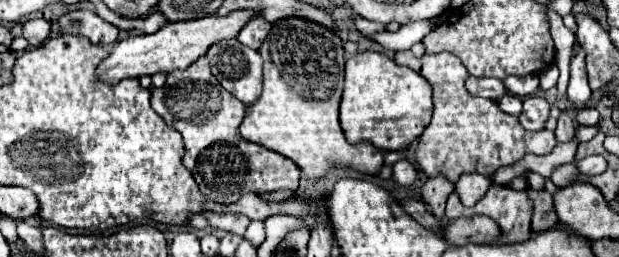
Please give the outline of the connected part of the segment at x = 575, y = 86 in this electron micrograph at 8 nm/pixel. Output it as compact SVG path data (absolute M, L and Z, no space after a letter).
M578 43L574 45L572 61L570 61L570 85L568 85L568 101L576 109L584 109L590 99L590 87L586 81L585 69L586 54Z

